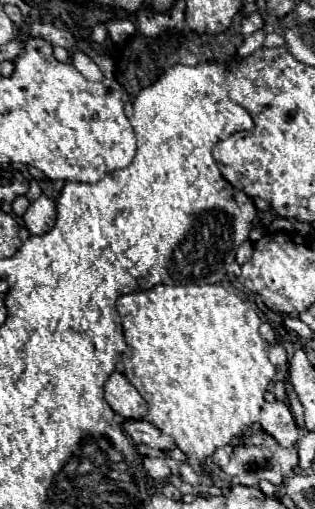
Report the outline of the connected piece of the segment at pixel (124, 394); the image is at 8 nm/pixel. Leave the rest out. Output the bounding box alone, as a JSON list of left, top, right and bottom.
[104,373,146,419]

